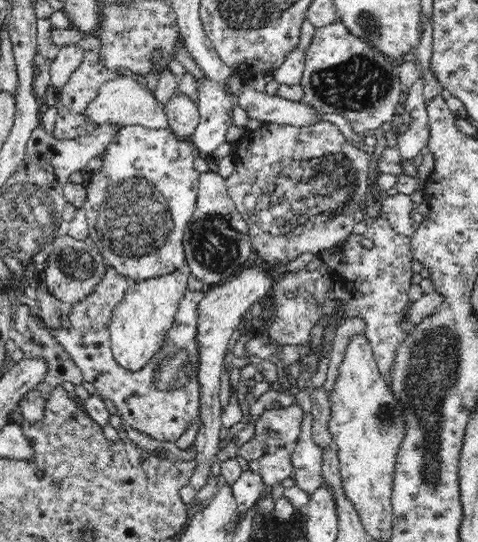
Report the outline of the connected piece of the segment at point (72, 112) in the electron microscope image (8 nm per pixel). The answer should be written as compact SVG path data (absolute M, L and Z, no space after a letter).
M76 28L68 29L52 29L52 41L58 46L65 46L67 44L79 45L84 50L83 62L72 72L67 84L59 88L57 115L55 128L52 135L57 140L65 140L65 138L77 138L87 126L87 104L89 104L95 96L97 96L99 87L105 82L113 80L116 76L114 72L109 72L107 67L103 67L103 63L99 63L100 44L99 39L87 32L83 32Z

